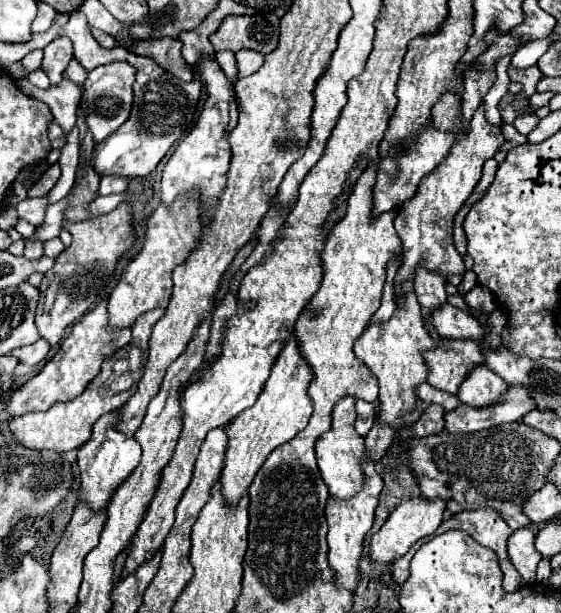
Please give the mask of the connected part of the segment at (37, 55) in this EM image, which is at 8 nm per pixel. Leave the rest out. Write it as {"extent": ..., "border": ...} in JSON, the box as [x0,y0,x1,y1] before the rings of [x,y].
{"extent":[21,50,43,72],"border":[[[34,50],[29,52],[23,60],[21,60],[21,66],[25,68],[25,72],[33,72],[33,70],[37,70],[39,68],[39,64],[41,64],[43,59],[43,50]]]}

